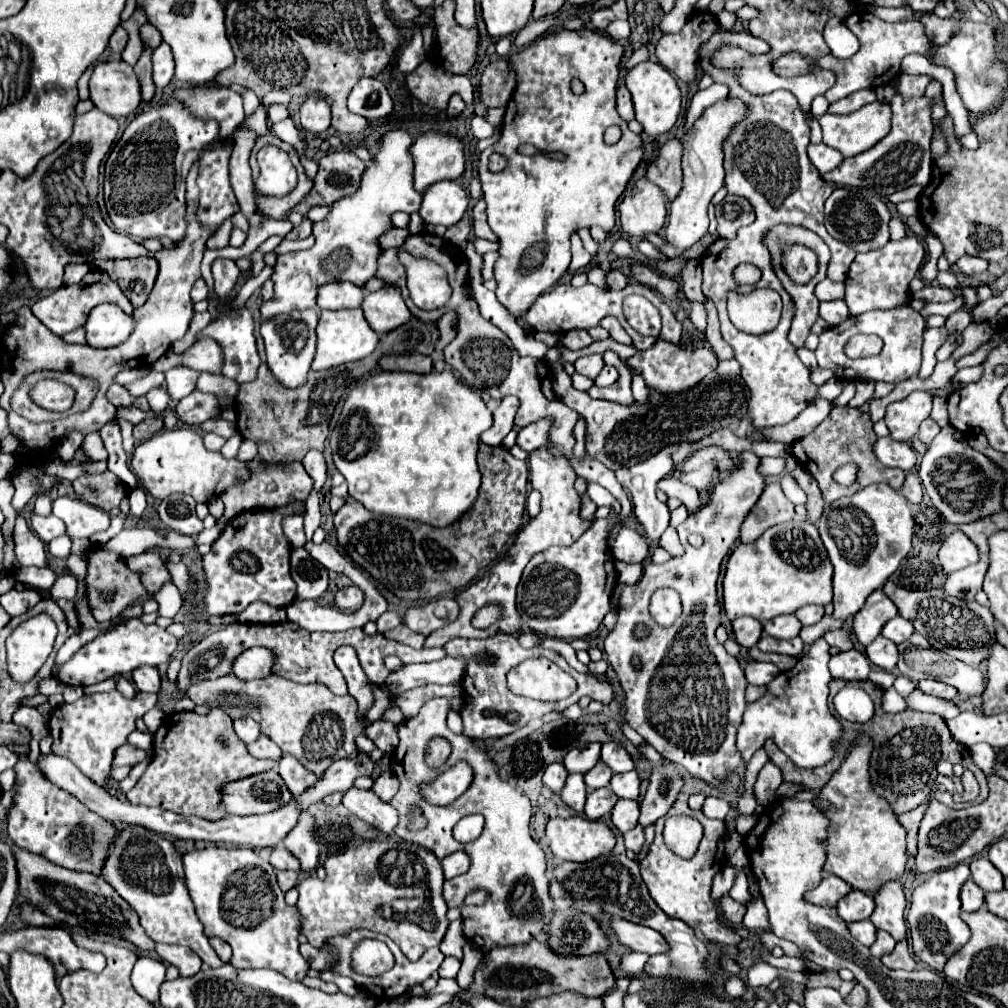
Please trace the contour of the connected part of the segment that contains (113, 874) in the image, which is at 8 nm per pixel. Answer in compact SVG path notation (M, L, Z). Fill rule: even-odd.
M142 826L120 828L120 838L112 846L110 856L104 864L104 878L136 910L144 930L154 942L186 946L194 950L200 960L212 968L224 964L210 946L208 936L204 934L204 926L200 924L194 912L192 898L184 884L182 856L170 840Z

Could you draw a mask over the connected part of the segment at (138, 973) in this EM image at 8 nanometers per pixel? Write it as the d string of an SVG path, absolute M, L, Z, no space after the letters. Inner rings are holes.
M139 956L131 973L131 983L148 1002L158 998L160 984L164 982L166 966L162 960L150 956Z

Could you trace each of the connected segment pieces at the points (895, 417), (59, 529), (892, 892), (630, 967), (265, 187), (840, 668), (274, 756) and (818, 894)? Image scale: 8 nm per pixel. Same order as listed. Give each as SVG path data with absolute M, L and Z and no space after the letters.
M912 392L908 398L894 402L886 410L886 426L894 440L910 442L920 428L920 422L930 416L932 394L930 392Z
M32 516L32 530L38 534L38 538L48 544L52 538L56 536L68 536L66 532L66 524L56 518L56 516L48 516L48 518L40 518L40 516Z
M888 882L884 890L880 890L876 896L876 910L872 912L872 924L880 930L886 930L896 942L906 940L906 926L904 926L904 892L902 884Z
M630 952L622 958L622 970L628 974L628 976L640 976L642 970L644 970L644 964L648 962L648 954L640 954L640 952Z
M276 146L258 152L258 164L262 168L256 180L256 194L260 196L286 196L298 182L296 168L288 154Z
M858 650L838 652L830 658L830 674L832 678L845 681L864 681L868 679L871 663L867 656Z
M260 736L252 746L248 746L248 752L252 754L252 756L256 756L256 758L268 758L268 760L280 760L282 758L282 750L270 740L270 738L266 738L266 736Z
M824 876L820 886L810 890L806 894L808 902L812 904L818 904L818 906L836 906L840 898L844 898L848 892L852 892L854 888L848 886L848 882L844 882L842 878L836 878L836 876Z

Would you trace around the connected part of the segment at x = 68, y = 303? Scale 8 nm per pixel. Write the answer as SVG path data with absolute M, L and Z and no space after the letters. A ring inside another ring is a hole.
M92 270L88 276L84 276L84 280L76 286L60 286L58 290L54 290L52 294L40 298L34 306L32 306L32 312L34 316L48 328L52 330L54 334L62 336L62 334L68 334L70 330L76 330L76 328L82 328L86 324L86 318L90 314L90 310L102 302L114 302L118 306L122 306L124 310L132 312L134 306L130 304L130 300L122 294L120 286L116 286L116 282L112 278L108 278L108 274L104 270Z

